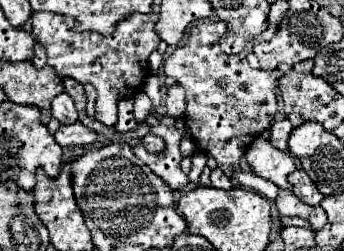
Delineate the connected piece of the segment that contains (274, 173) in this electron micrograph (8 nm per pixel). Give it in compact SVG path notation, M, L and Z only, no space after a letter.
M257 137L245 153L247 163L253 167L253 171L269 181L273 181L281 189L291 189L291 183L287 181L287 175L297 169L295 159L289 151L277 149L271 139Z

